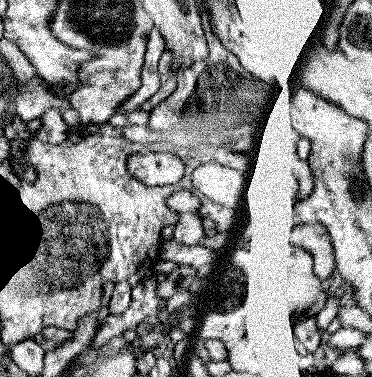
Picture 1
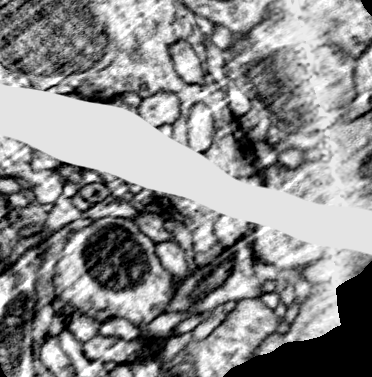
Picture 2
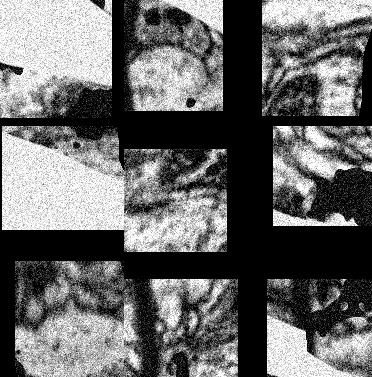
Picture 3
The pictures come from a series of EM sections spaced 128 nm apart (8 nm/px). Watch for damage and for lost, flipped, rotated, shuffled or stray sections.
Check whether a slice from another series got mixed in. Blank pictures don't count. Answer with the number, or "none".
none

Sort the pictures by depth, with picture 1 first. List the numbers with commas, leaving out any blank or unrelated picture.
1, 2, 3

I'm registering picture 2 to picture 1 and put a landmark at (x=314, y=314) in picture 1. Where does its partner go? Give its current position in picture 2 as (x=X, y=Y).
(x=114, y=342)

